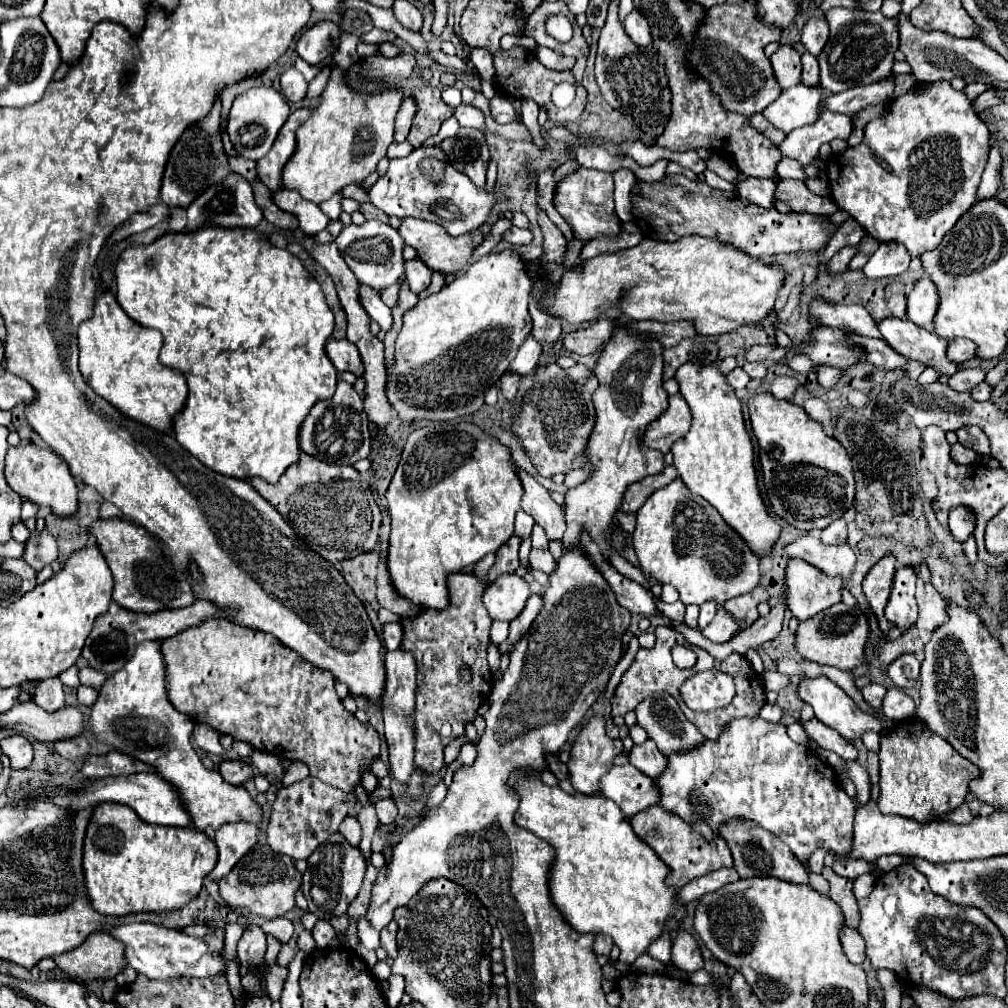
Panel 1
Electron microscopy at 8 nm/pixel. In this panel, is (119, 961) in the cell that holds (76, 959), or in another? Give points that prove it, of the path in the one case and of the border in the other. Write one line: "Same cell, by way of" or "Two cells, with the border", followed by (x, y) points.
Same cell, by way of (97, 959)

